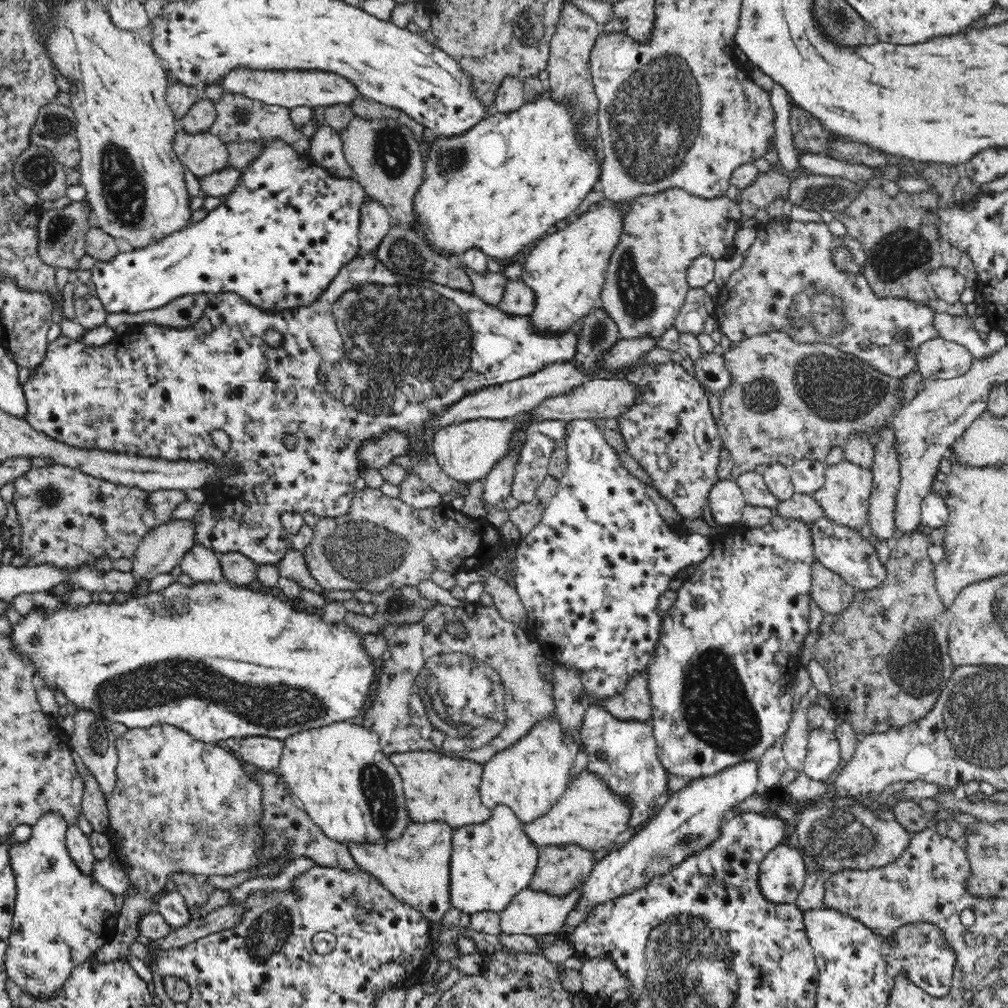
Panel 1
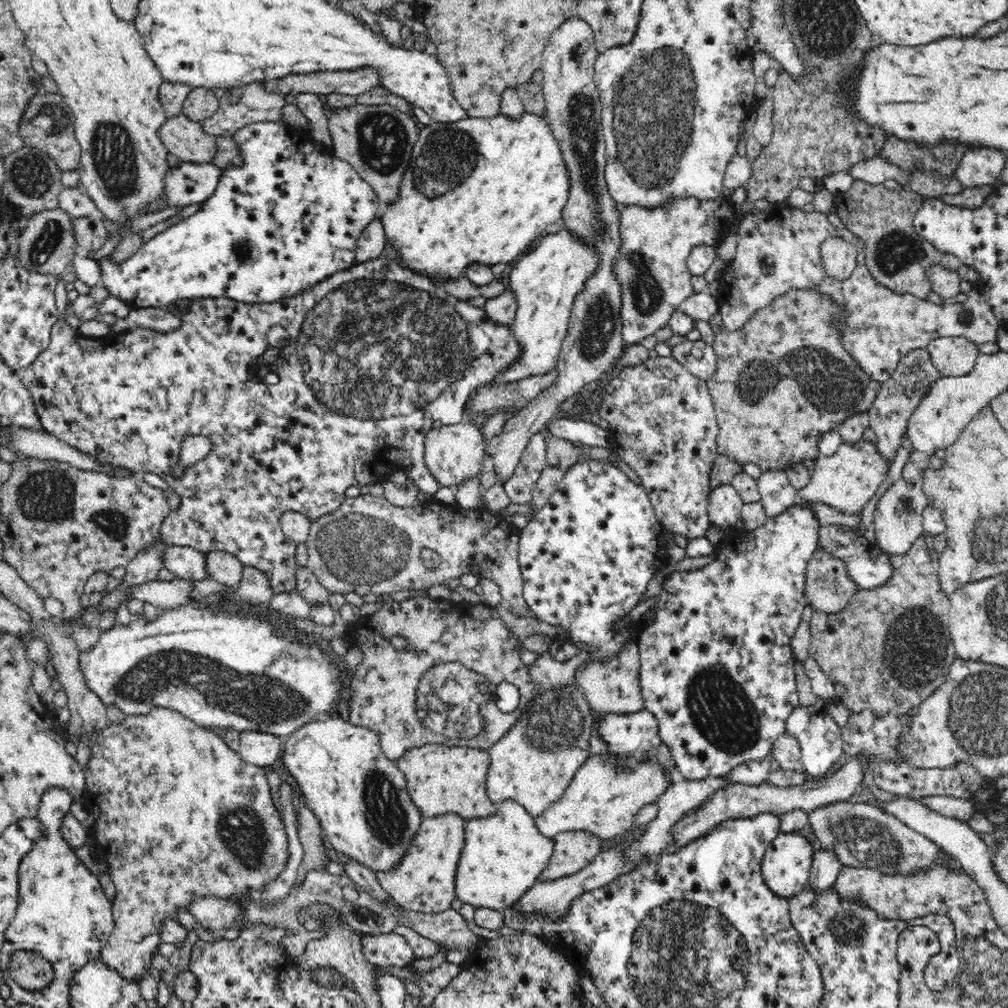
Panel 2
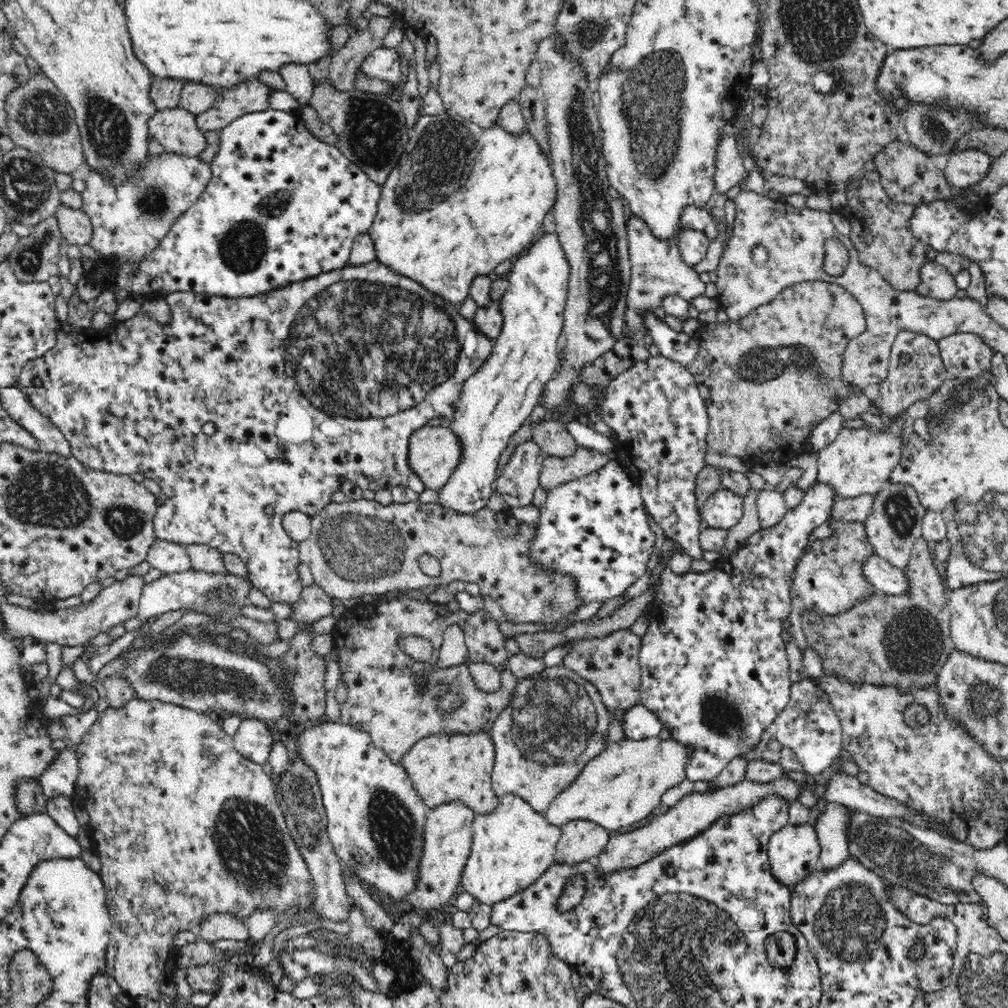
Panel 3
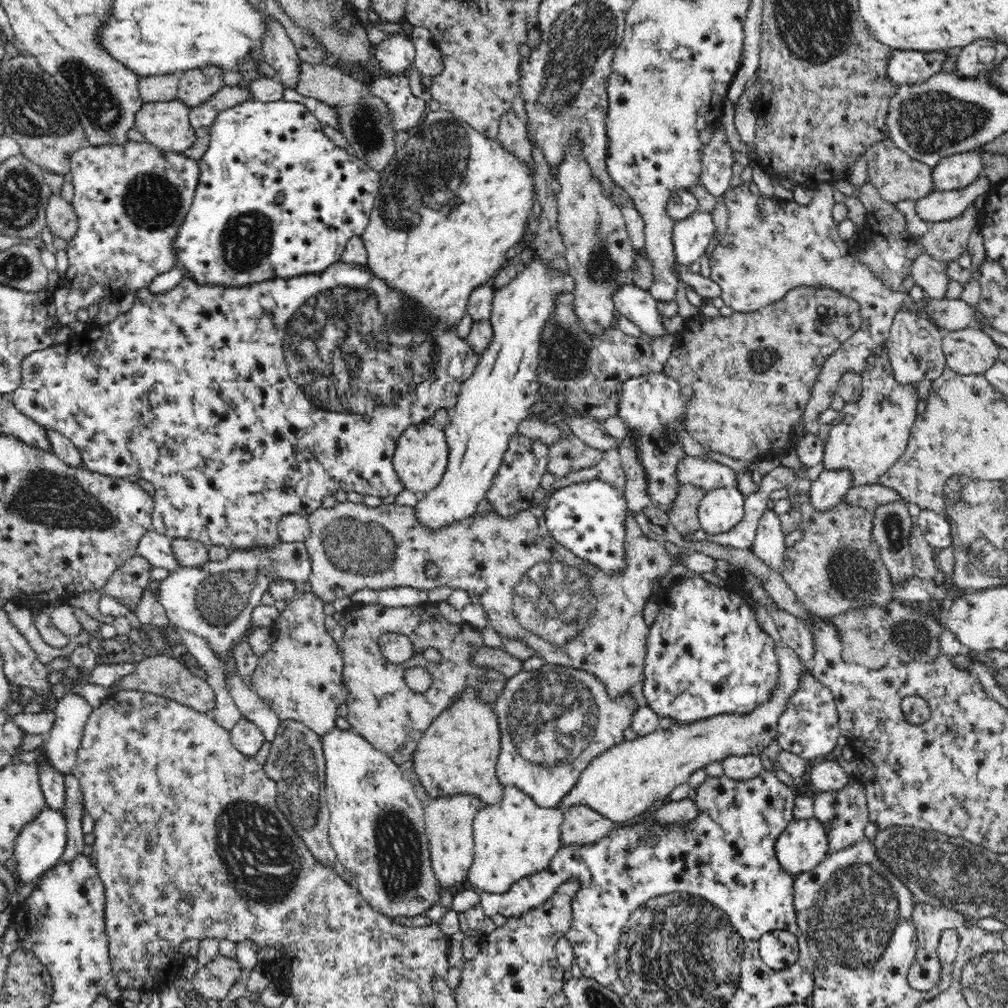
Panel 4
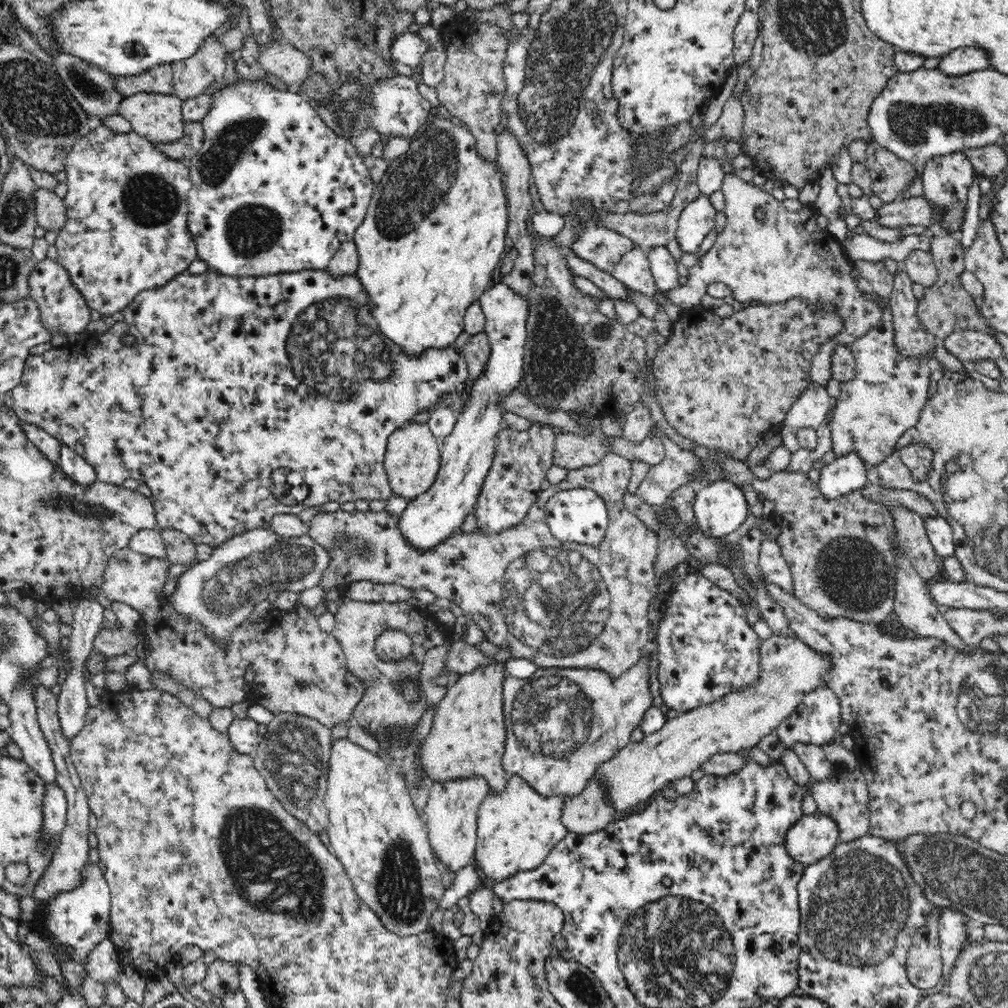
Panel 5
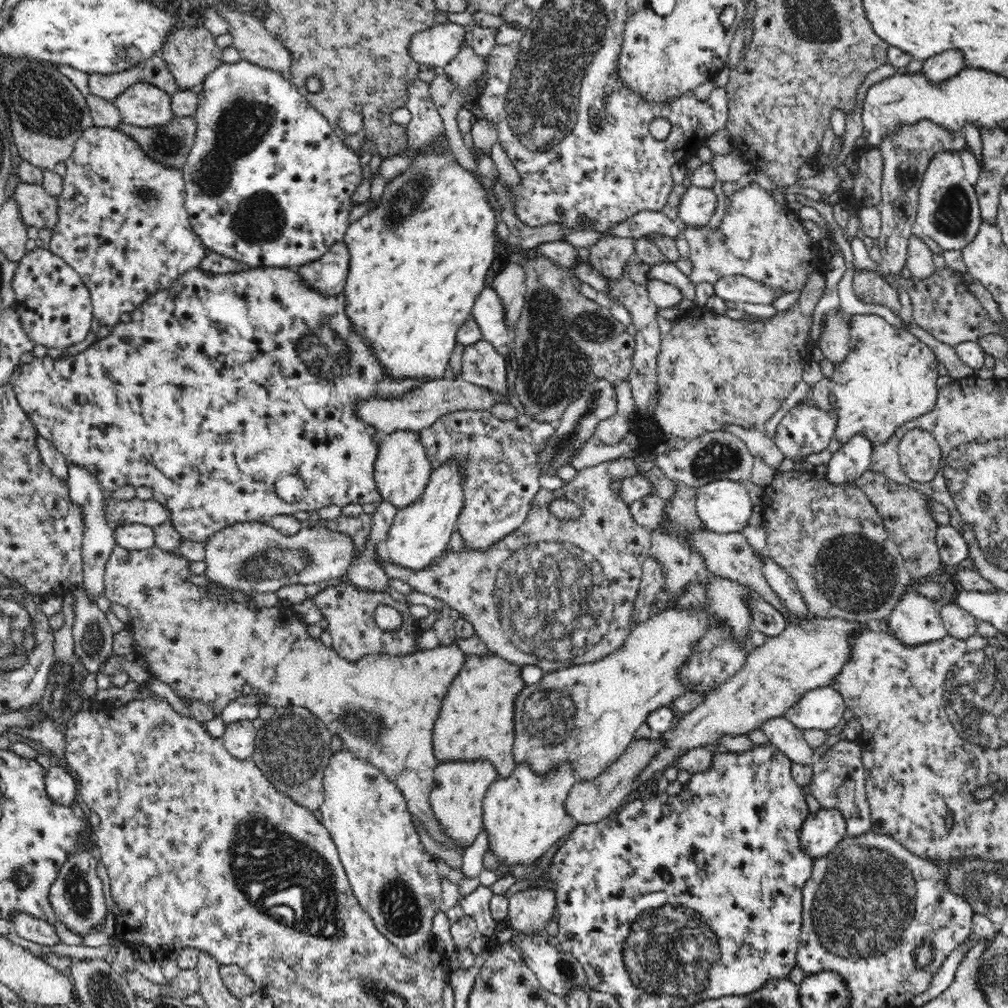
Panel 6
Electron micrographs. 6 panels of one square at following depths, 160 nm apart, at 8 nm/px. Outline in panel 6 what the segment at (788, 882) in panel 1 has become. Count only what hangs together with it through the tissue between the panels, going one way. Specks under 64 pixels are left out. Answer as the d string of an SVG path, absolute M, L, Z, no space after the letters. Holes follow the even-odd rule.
M836 809L810 812L798 830L800 849L811 859L825 857L846 836L846 823Z

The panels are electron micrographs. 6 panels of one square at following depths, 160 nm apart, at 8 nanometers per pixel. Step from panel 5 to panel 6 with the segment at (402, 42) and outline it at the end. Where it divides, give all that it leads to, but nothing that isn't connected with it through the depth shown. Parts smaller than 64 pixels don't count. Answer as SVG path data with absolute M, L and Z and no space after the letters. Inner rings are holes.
M446 21L428 30L416 32L408 42L408 55L418 64L444 67L465 42L465 27Z

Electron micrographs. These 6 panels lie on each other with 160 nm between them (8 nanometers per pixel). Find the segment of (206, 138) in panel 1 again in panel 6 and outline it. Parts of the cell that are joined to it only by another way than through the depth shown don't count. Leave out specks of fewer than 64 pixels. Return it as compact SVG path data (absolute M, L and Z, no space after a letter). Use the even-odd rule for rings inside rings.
M134 84L117 96L112 103L123 116L123 122L132 126L154 128L170 124L174 118L171 95L152 84Z

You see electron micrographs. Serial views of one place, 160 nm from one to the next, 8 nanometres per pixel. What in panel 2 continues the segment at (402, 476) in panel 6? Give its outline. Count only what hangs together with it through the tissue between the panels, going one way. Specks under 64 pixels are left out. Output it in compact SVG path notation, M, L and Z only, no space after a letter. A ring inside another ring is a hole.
M464 420L459 424L442 425L426 434L424 461L442 487L462 485L480 477L485 458L491 456L487 450L488 446L489 442L486 441L482 429L471 421Z

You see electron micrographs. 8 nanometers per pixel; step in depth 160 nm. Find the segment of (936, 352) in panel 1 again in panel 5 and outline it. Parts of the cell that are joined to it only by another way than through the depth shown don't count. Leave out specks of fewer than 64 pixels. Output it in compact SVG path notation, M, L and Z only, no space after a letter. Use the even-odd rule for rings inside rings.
M980 330L952 332L942 340L941 346L968 367L981 360L995 361L1003 356L999 341L993 335Z

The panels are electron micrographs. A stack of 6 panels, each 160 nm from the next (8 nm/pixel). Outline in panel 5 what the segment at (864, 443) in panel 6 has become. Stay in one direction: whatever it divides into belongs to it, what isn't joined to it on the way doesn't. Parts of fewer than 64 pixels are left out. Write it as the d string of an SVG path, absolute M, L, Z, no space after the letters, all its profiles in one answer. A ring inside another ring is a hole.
M857 454L837 458L819 470L819 492L826 499L839 499L860 490L868 484L867 471L868 468Z

